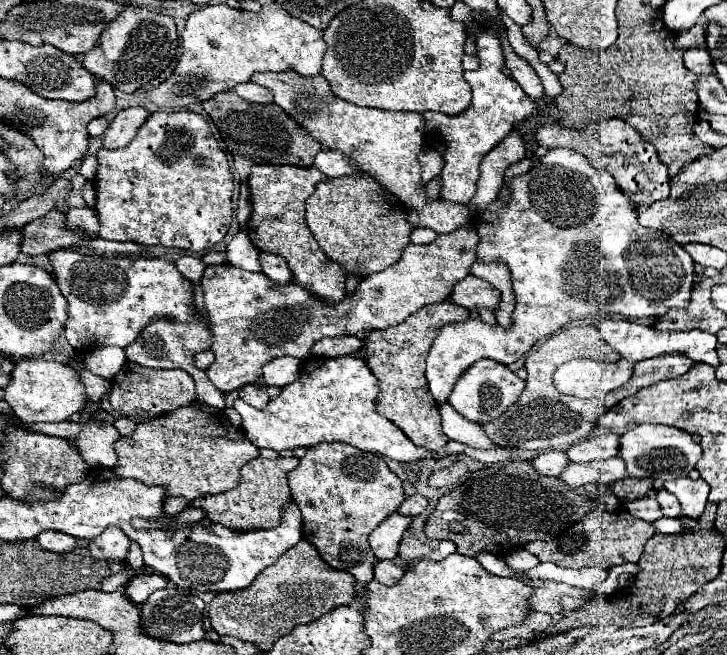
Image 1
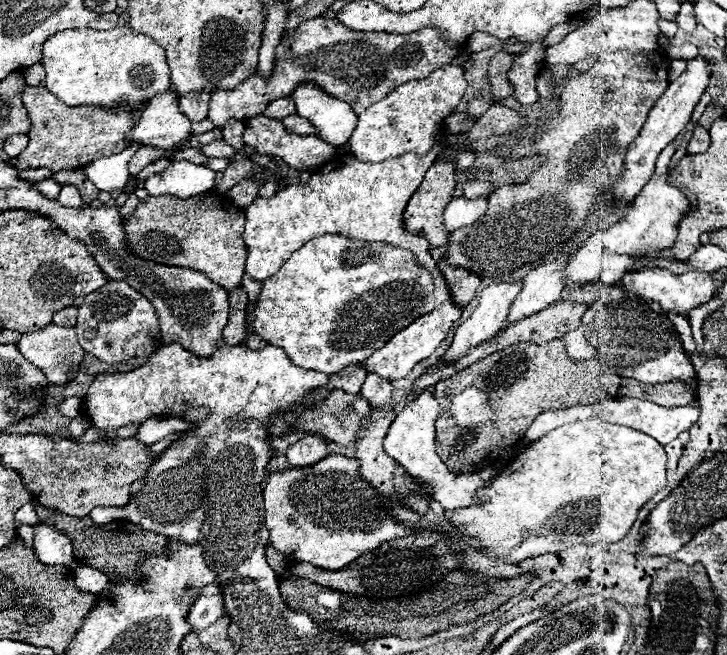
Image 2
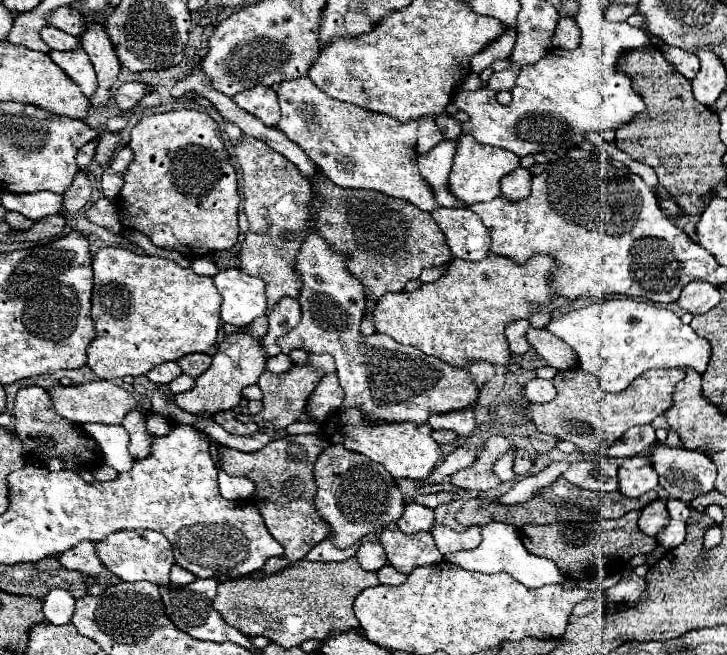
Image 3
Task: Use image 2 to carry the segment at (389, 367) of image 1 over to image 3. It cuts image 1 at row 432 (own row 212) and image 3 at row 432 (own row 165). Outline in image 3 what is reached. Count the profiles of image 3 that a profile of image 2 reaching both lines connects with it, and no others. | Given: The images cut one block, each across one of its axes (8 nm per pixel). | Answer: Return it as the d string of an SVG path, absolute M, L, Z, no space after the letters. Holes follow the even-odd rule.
M434 430L432 432L432 438L438 444L454 444L458 440L458 434L456 432L448 432L448 430Z

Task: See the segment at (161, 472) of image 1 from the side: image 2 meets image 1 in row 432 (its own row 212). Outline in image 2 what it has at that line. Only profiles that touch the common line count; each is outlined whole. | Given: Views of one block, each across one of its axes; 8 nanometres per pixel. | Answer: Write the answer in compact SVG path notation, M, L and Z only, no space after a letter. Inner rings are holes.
M212 190L206 194L178 198L178 196L148 196L138 204L138 208L124 218L122 226L126 232L126 246L128 250L142 260L152 260L166 266L182 266L196 272L206 274L212 282L220 284L224 290L234 290L240 286L244 276L244 262L246 262L246 244L242 240L242 230L246 224L244 208L236 206L228 196L214 194Z

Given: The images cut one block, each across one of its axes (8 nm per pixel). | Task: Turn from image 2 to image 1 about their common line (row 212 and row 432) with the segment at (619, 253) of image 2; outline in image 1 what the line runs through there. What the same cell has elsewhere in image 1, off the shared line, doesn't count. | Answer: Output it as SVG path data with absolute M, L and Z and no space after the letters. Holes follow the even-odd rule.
M638 424L620 436L620 456L626 462L628 476L634 478L652 478L652 480L674 480L686 476L702 456L700 444L692 440L692 436L684 430L672 426L656 426L656 424Z

